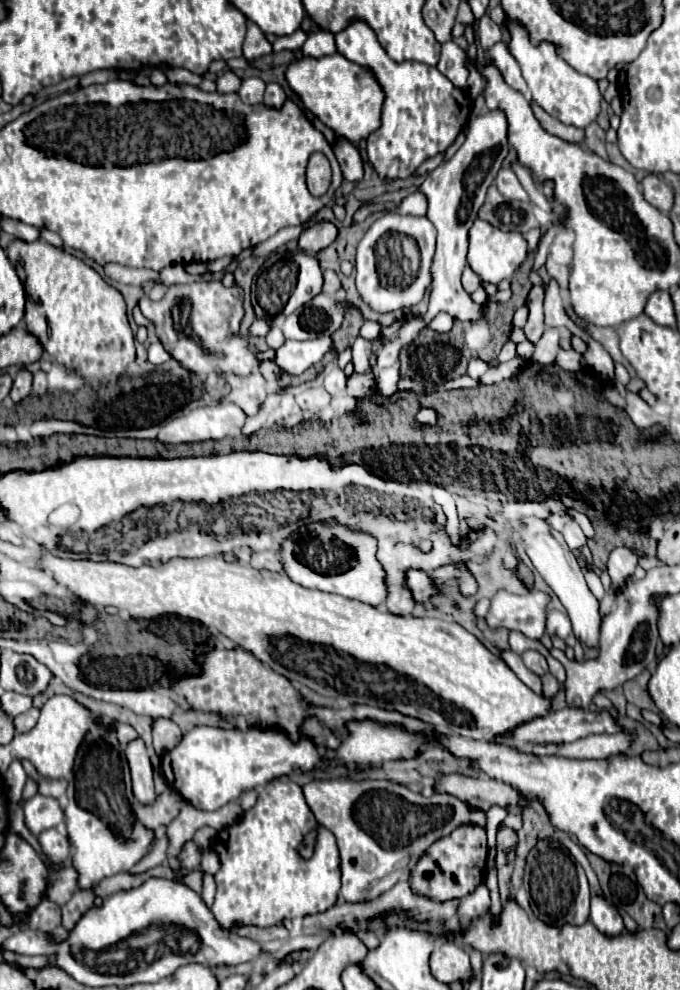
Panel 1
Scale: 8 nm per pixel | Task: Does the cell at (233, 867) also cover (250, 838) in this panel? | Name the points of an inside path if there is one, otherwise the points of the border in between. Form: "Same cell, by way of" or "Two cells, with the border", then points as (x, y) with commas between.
Same cell, by way of (256, 848)

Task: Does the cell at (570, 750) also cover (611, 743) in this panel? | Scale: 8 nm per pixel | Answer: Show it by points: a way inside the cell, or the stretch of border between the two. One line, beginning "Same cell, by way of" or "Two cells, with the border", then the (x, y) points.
Same cell, by way of (607, 743)

